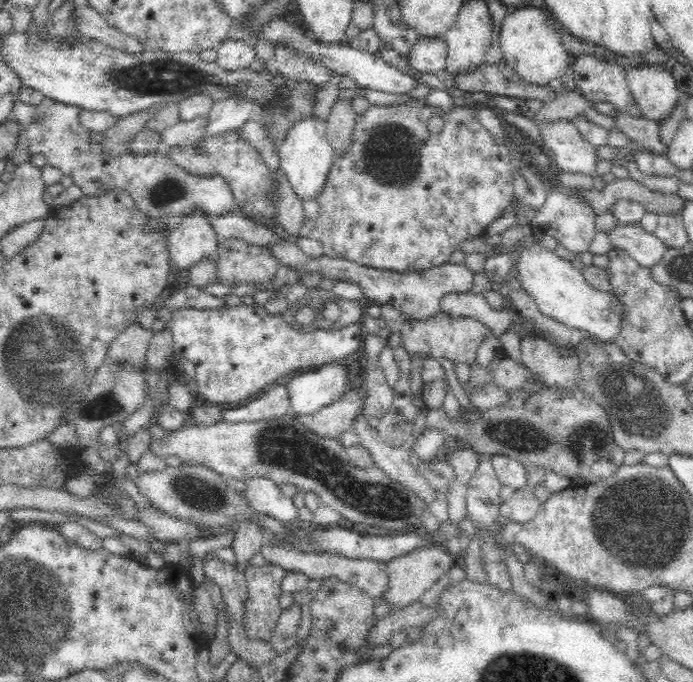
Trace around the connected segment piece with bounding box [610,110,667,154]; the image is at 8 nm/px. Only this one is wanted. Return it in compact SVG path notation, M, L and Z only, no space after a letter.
M620 110L610 117L613 119L617 130L623 131L631 140L631 143L636 142L649 147L653 154L667 152L667 146L658 141L658 124L654 121L648 121L642 117L636 118Z

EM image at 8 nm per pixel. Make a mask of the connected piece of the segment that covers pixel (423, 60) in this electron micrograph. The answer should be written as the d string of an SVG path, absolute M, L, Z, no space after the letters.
M441 37L420 38L406 56L406 65L416 76L426 76L425 74L440 76L444 68L445 52L446 45Z

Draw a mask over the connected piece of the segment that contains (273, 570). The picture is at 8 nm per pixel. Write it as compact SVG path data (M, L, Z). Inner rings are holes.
M264 563L245 574L248 585L247 625L245 633L252 640L269 642L275 632L283 609L278 603L281 584L287 572L278 566Z

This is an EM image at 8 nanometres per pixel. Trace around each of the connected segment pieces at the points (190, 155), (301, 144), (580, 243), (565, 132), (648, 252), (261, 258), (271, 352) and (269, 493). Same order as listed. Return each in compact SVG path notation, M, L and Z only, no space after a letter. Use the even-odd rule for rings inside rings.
M240 129L207 140L201 139L190 146L171 148L168 156L188 175L204 178L220 177L224 185L228 185L233 204L225 214L238 214L244 220L254 221L256 224L266 225L267 228L277 231L276 222L281 201L279 184L264 162L261 151L242 138Z
M308 117L293 125L279 147L279 165L296 200L317 200L327 184L335 154L326 136L325 122Z
M552 189L547 193L547 199L540 207L530 226L534 234L549 234L554 236L557 244L566 248L568 255L577 256L588 251L595 234L596 216L592 213L592 207L586 201L576 201L574 197L566 197L560 189Z
M567 120L539 125L546 151L562 171L598 176L598 150L576 132L575 123Z
M640 223L618 225L609 232L611 246L625 252L641 267L649 268L660 262L667 249L662 241L642 229Z
M234 238L221 241L220 246L222 261L217 268L218 281L222 280L232 287L240 282L264 284L278 270L276 260L266 247Z
M263 305L218 306L213 308L183 308L173 314L168 325L173 334L173 354L186 358L195 366L195 396L201 402L216 404L245 405L289 376L303 372L312 366L336 363L352 355L362 343L364 329L361 323L343 329L318 329L309 333L290 326L282 314L270 314Z
M268 480L247 482L245 492L256 511L265 512L272 518L285 523L299 523L299 511L293 499L287 499L278 485Z

